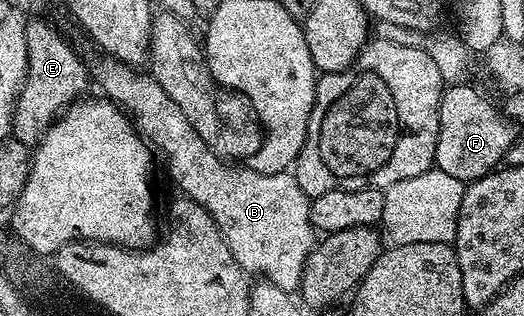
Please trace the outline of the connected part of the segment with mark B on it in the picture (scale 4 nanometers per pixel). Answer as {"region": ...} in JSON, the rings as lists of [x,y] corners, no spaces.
{"region":[[[98,55],[94,65],[92,61],[92,77],[98,80],[98,85],[103,94],[109,100],[119,104],[126,110],[132,118],[137,130],[146,138],[147,142],[159,154],[166,156],[166,169],[170,172],[170,177],[179,185],[181,192],[185,196],[191,197],[216,223],[218,230],[222,232],[222,237],[228,243],[236,263],[247,273],[254,273],[263,282],[275,285],[283,289],[288,294],[293,294],[302,284],[302,272],[306,266],[306,260],[310,258],[310,252],[316,244],[316,230],[314,224],[310,221],[310,203],[311,198],[307,197],[305,191],[300,187],[300,183],[294,178],[293,172],[284,173],[256,173],[247,171],[242,167],[235,167],[227,163],[223,158],[218,157],[196,135],[192,123],[168,99],[164,87],[154,81],[153,76],[137,74],[135,66],[125,65],[122,61],[117,61],[115,57],[109,55]]]}

